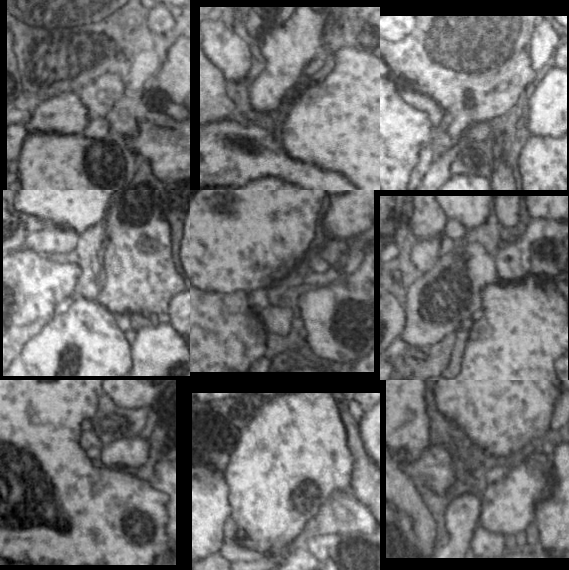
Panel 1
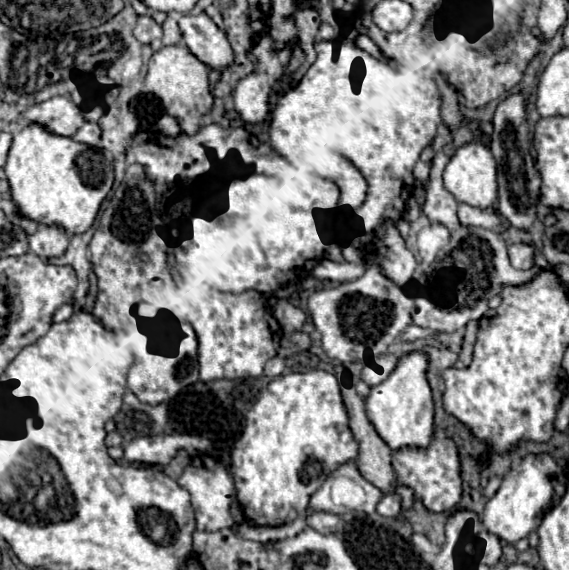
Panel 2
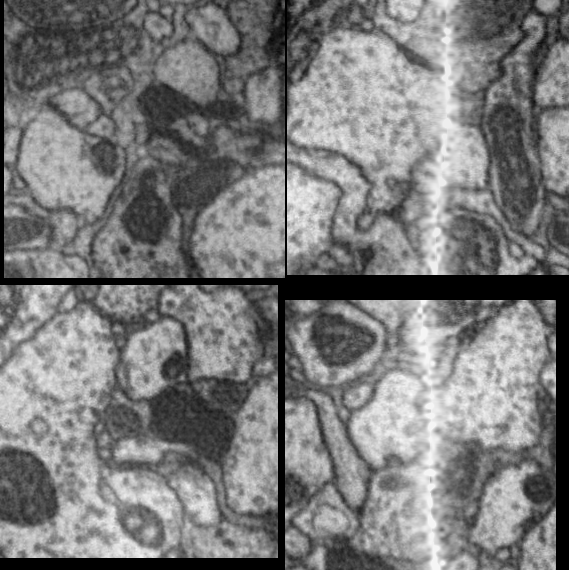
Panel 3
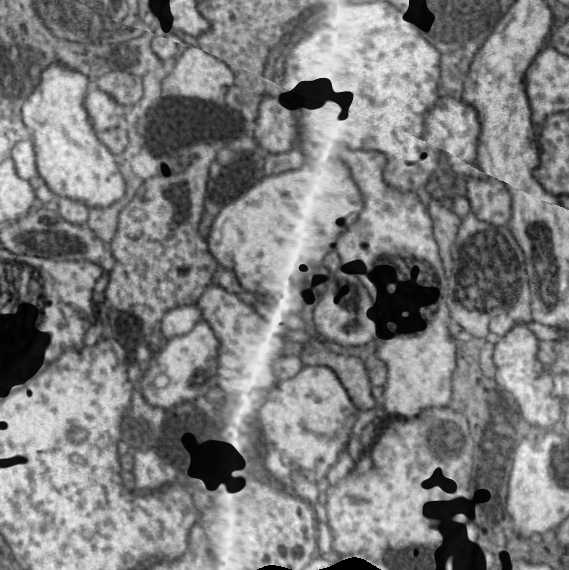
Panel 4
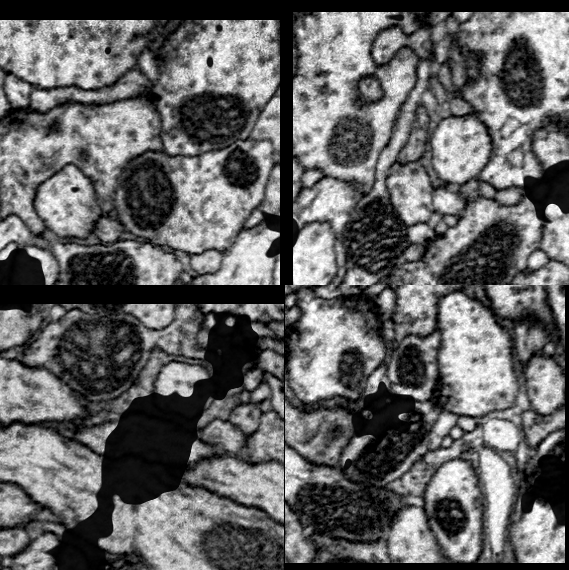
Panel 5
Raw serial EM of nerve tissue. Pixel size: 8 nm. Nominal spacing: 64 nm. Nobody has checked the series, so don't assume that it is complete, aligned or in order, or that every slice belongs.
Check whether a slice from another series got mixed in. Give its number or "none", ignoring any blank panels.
5

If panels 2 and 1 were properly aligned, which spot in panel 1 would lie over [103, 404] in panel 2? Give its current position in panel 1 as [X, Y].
[82, 406]

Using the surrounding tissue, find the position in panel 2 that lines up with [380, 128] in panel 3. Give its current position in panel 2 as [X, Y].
[383, 123]

